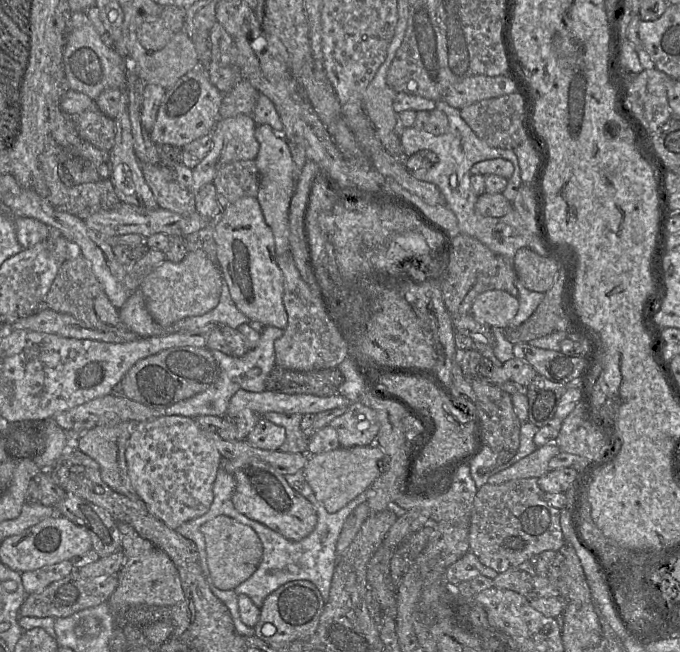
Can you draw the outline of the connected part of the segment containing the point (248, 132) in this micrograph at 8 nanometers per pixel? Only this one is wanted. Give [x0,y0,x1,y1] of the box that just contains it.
[189,115,259,194]

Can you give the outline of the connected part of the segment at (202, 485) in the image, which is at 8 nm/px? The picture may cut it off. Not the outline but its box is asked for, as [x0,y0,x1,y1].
[125,414,223,530]

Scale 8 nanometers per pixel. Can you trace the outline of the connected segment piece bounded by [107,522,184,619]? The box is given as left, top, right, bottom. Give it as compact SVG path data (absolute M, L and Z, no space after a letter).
M117 522L122 538L124 564L118 573L118 585L107 601L116 615L122 615L136 605L173 606L184 600L178 570L170 557L152 542L141 537L129 524Z

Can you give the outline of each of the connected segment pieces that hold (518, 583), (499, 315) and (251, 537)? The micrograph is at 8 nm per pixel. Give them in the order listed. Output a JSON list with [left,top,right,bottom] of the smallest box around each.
[[493,550,560,600],[470,289,518,330],[201,515,263,590]]

